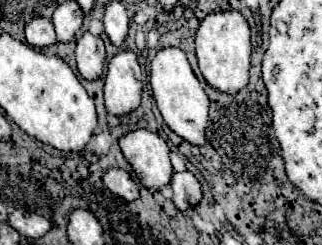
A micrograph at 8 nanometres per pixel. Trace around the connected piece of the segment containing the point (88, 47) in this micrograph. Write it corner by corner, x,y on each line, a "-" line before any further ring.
81,33
77,37
77,69
83,79
95,81
103,75
105,69
105,45
103,39
93,37
91,33

